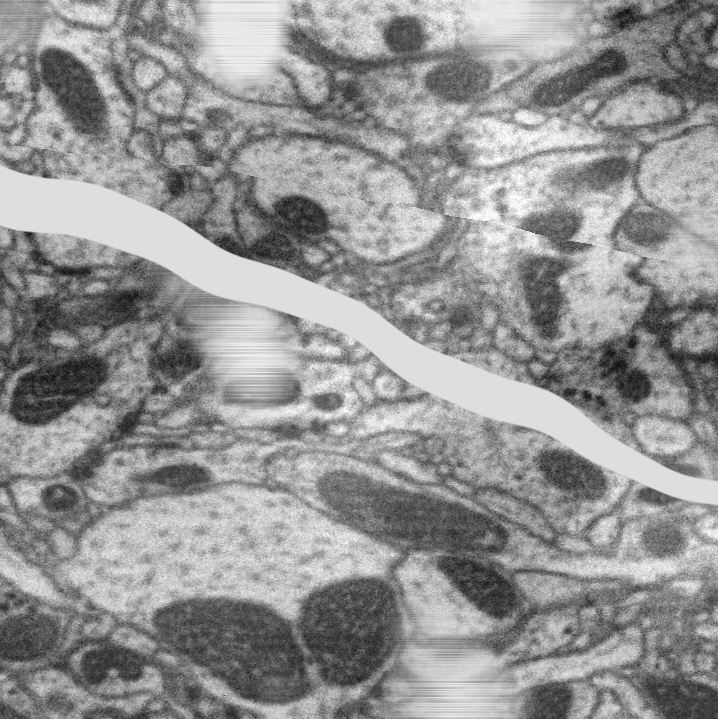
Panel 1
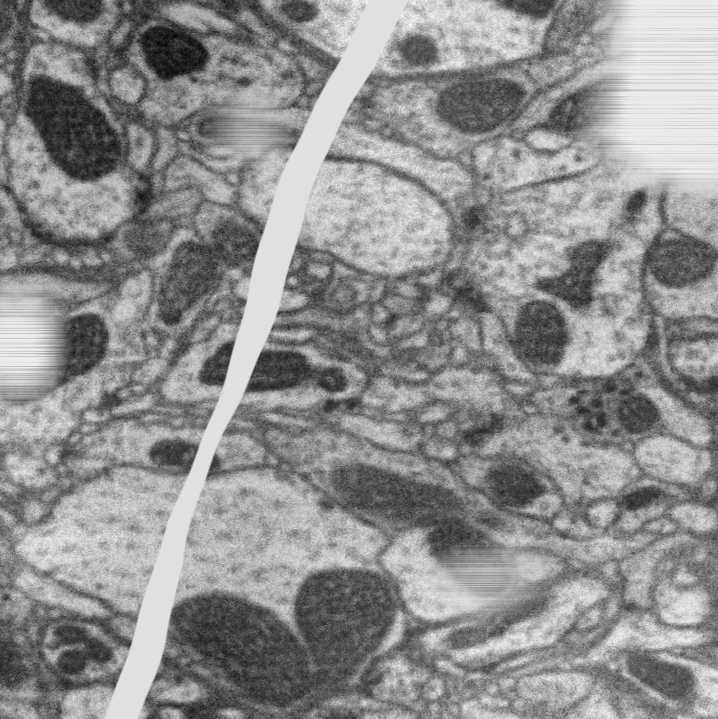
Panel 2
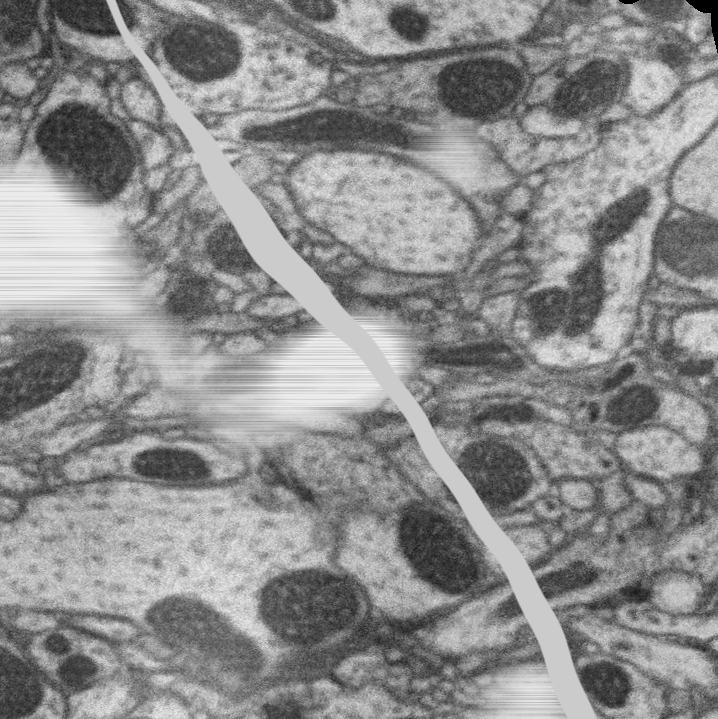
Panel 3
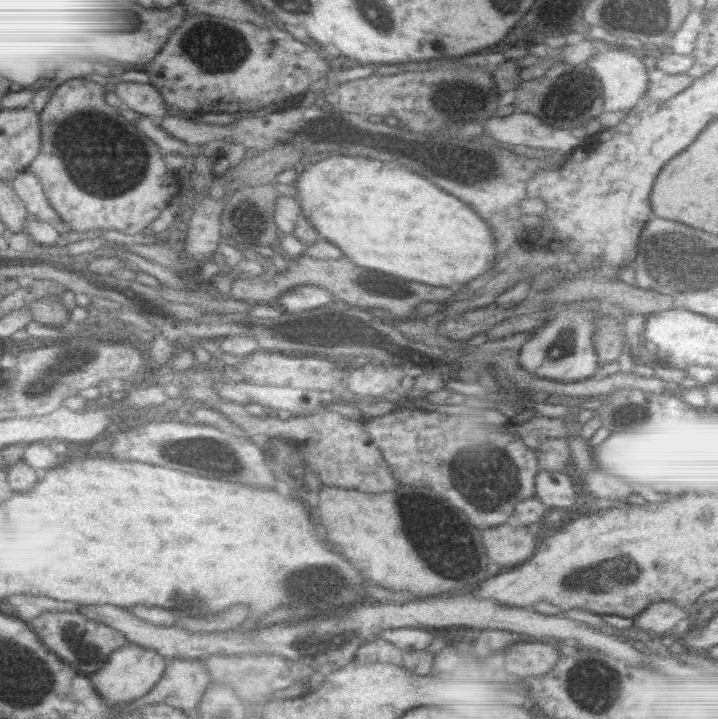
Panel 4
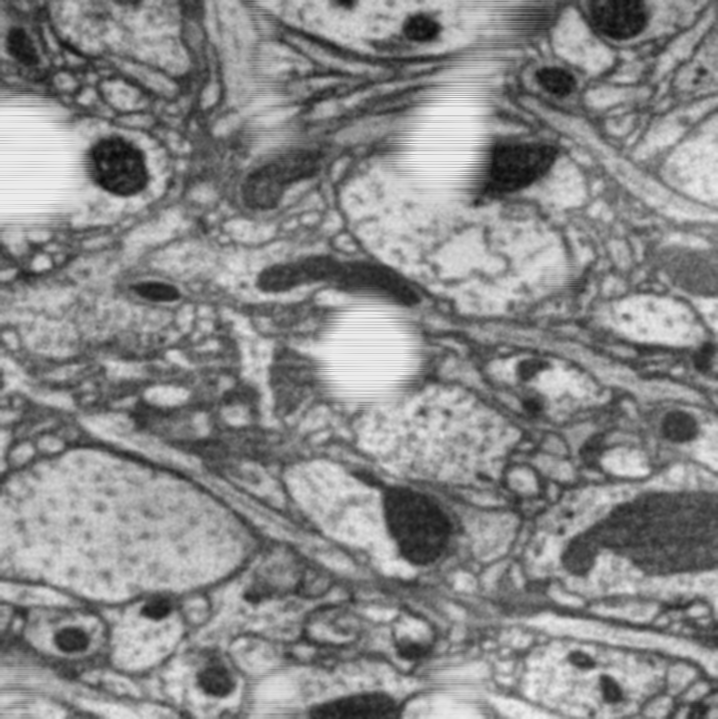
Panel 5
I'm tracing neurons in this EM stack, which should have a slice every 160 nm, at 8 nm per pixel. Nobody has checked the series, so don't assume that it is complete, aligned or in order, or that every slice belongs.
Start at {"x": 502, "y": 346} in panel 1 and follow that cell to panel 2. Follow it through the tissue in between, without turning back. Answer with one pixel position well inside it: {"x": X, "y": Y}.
{"x": 496, "y": 345}

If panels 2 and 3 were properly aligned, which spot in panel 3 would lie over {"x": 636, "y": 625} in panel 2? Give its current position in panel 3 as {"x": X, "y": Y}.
{"x": 630, "y": 613}

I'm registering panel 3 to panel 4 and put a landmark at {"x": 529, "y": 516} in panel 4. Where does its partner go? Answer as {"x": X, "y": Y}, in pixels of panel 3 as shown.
{"x": 536, "y": 512}

